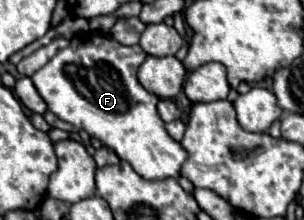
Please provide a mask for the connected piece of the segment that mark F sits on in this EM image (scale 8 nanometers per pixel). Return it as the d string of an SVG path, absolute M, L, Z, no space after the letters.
M87 32L87 34L71 38L69 46L59 50L41 70L37 70L31 76L31 80L53 114L57 114L61 120L73 124L75 128L87 130L89 136L101 140L107 148L113 148L115 154L121 160L129 162L131 168L139 176L143 176L145 180L177 178L181 174L181 166L185 164L189 154L185 152L185 148L179 142L175 142L167 134L165 122L161 120L161 116L157 112L159 98L155 94L147 92L137 80L137 70L145 58L147 58L147 54L141 46L123 46L117 40L109 38L107 34Z

